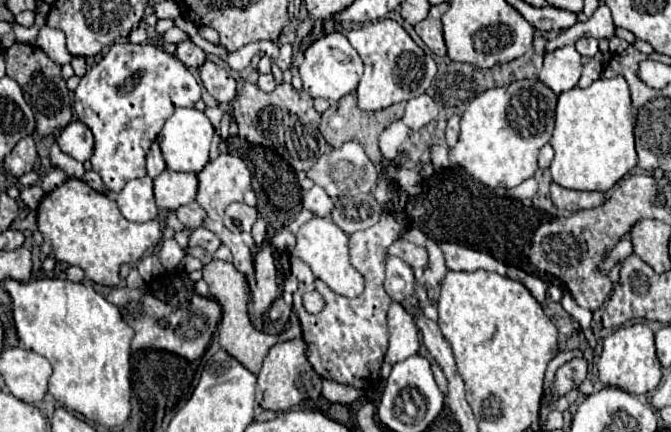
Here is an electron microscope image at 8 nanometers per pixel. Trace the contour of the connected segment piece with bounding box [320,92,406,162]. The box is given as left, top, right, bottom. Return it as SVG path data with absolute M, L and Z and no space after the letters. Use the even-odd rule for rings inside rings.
M350 92L348 96L340 98L338 104L336 104L332 110L328 110L328 112L322 114L320 132L322 132L324 140L326 140L332 148L338 148L338 146L342 146L342 144L348 142L348 140L354 140L354 142L358 142L358 144L364 146L364 150L366 150L366 154L368 154L368 158L370 158L372 162L380 162L380 160L382 160L382 154L380 154L380 150L378 150L378 136L382 134L382 130L384 130L388 124L392 124L392 122L396 122L396 120L402 118L404 106L406 106L406 102L398 102L398 104L394 104L394 106L390 106L390 108L384 108L384 110L362 112L362 110L358 108L358 104L356 104L356 94Z

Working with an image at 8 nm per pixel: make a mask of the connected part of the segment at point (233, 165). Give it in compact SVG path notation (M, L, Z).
M220 154L216 160L208 162L196 176L198 176L196 202L208 212L208 218L206 218L204 226L220 236L220 232L228 232L226 226L222 224L226 206L232 204L232 202L240 202L246 188L250 188L250 170L248 170L248 166L244 164L242 158L232 156L232 154Z

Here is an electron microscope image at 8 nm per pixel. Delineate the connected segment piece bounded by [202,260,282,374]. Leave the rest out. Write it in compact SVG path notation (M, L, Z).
M212 260L210 264L206 264L202 268L204 272L204 280L210 286L210 294L212 298L222 306L222 320L218 326L218 336L220 336L220 346L238 362L242 362L242 366L246 366L252 374L258 374L258 370L262 368L262 360L268 354L268 350L278 344L282 340L282 336L278 334L266 334L264 330L256 328L248 316L248 302L250 302L250 286L244 278L244 274L240 274L232 262L224 262L224 260Z

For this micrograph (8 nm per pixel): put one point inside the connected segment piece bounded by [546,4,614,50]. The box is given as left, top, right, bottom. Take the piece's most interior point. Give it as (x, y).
(600, 25)

